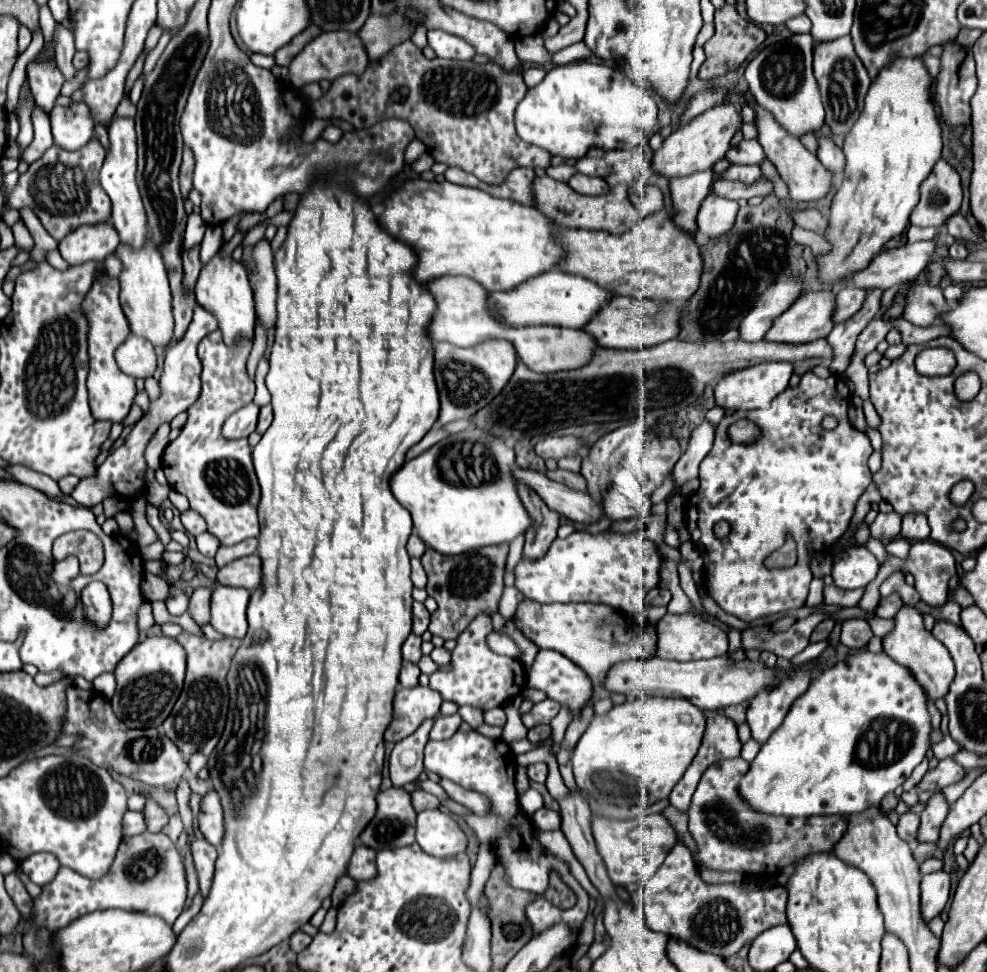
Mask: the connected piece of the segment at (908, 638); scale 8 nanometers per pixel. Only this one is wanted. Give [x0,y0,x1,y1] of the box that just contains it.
[884,606,954,700]

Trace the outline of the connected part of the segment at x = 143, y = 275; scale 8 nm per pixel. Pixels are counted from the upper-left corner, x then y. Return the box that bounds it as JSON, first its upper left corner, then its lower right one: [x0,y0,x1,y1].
[118,236,174,348]

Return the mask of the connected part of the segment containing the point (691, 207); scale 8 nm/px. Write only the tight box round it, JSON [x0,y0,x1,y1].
[668,170,712,234]

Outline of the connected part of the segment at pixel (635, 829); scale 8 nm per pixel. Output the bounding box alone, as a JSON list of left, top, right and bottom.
[592,814,676,884]

